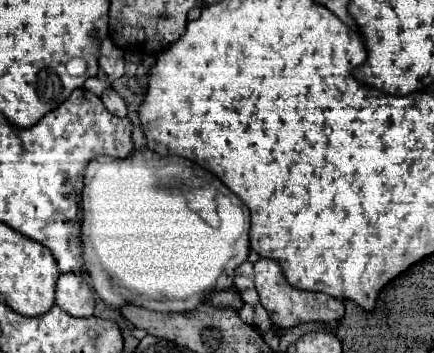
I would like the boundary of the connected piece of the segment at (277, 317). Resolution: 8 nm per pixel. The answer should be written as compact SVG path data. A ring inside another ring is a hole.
M259 259L255 263L255 289L259 293L261 305L273 313L271 319L277 327L287 329L299 323L307 323L307 321L337 321L343 317L343 303L331 295L325 293L315 293L315 291L303 291L297 287L291 287L281 271L281 265L275 259Z

